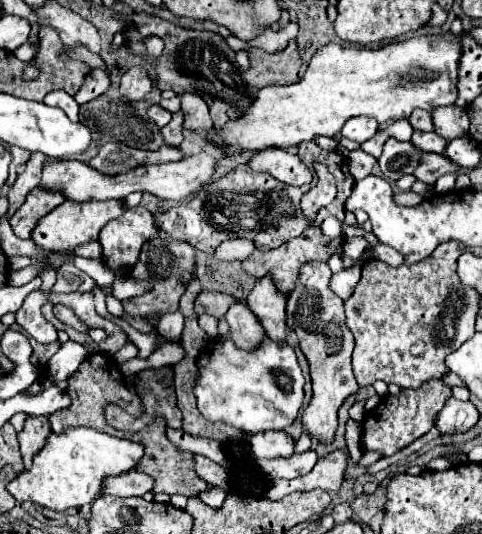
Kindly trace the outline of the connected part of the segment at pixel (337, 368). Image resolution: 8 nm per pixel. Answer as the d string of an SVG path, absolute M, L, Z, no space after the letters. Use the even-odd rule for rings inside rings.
M306 262L300 268L296 288L290 292L286 304L286 324L296 332L300 350L310 364L314 392L300 422L304 432L308 432L310 438L320 444L332 444L338 428L338 408L350 394L358 392L358 384L350 368L354 338L350 336L350 330L344 322L344 300L334 296L328 288L330 276L332 272L326 262Z

